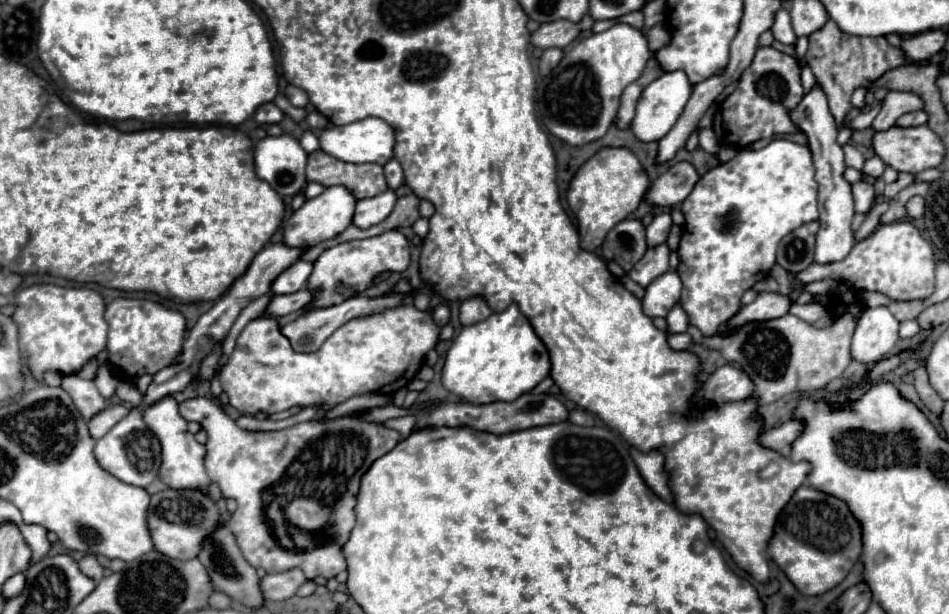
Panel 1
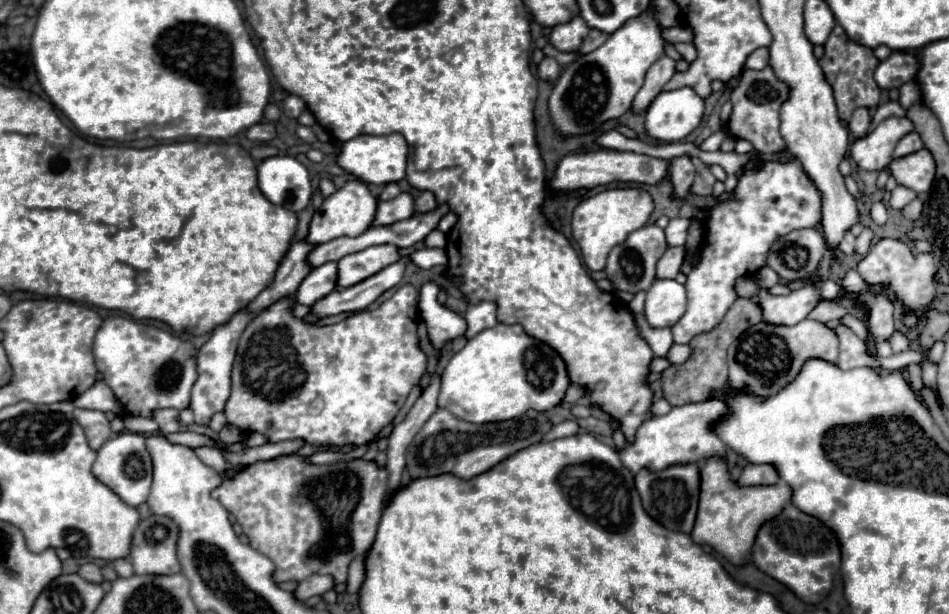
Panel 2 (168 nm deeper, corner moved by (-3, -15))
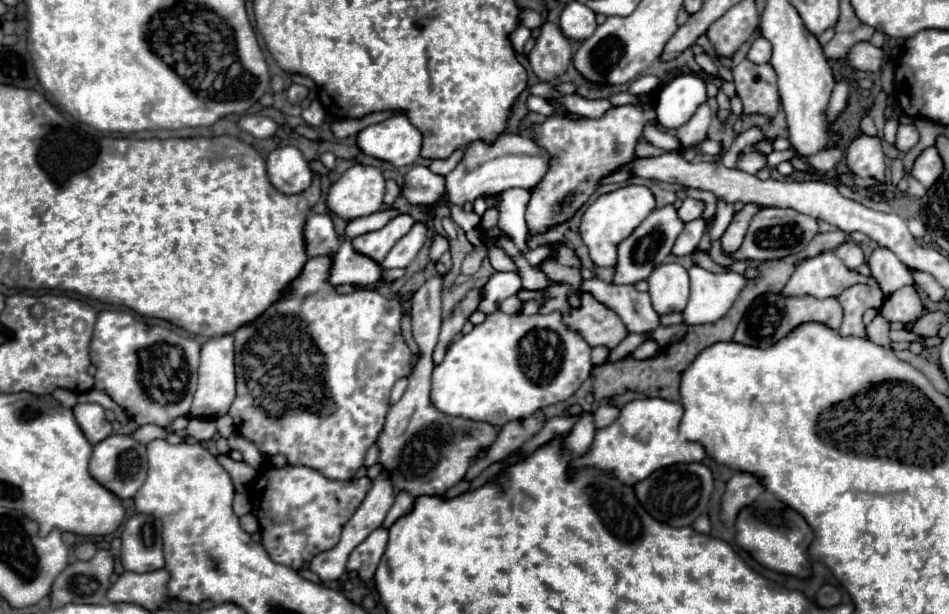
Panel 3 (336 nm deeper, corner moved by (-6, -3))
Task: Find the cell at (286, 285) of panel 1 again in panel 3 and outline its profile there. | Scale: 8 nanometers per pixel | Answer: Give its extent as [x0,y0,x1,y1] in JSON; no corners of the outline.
[331,242,387,286]

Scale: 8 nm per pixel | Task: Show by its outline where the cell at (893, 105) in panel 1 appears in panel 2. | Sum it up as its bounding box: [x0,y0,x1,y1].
[850,118,914,170]

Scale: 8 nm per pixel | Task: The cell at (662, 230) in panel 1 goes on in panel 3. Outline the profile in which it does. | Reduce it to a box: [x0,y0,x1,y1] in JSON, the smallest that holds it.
[679,198,705,222]

